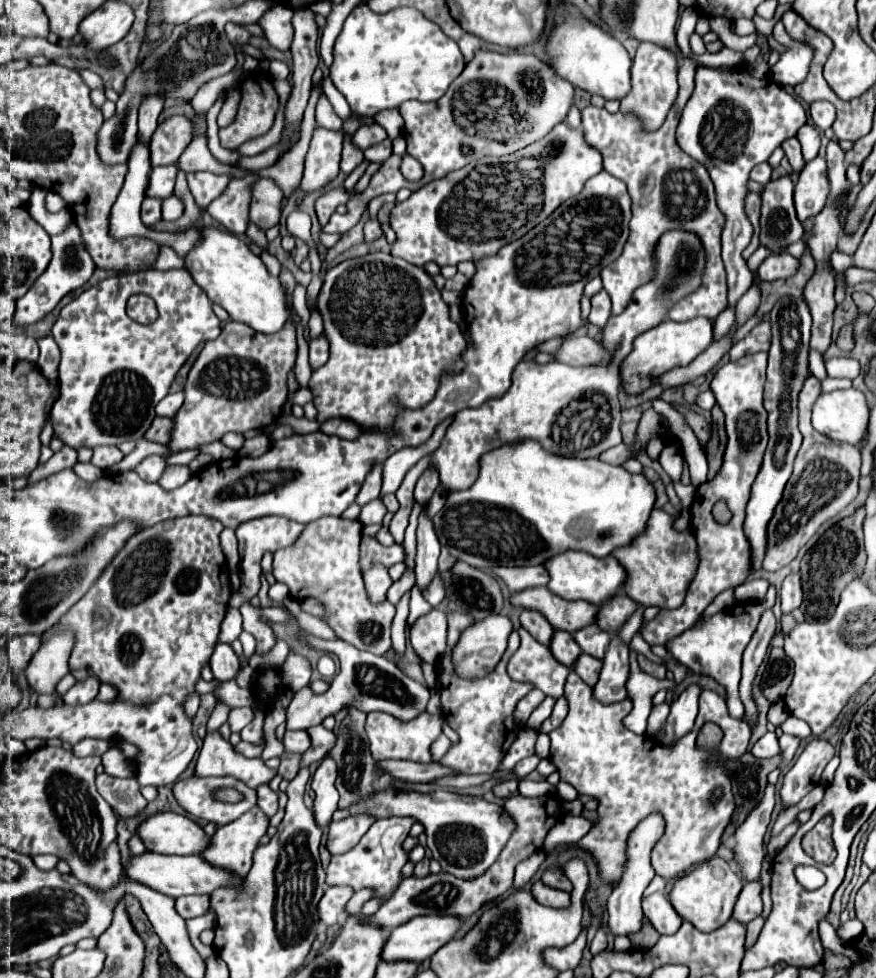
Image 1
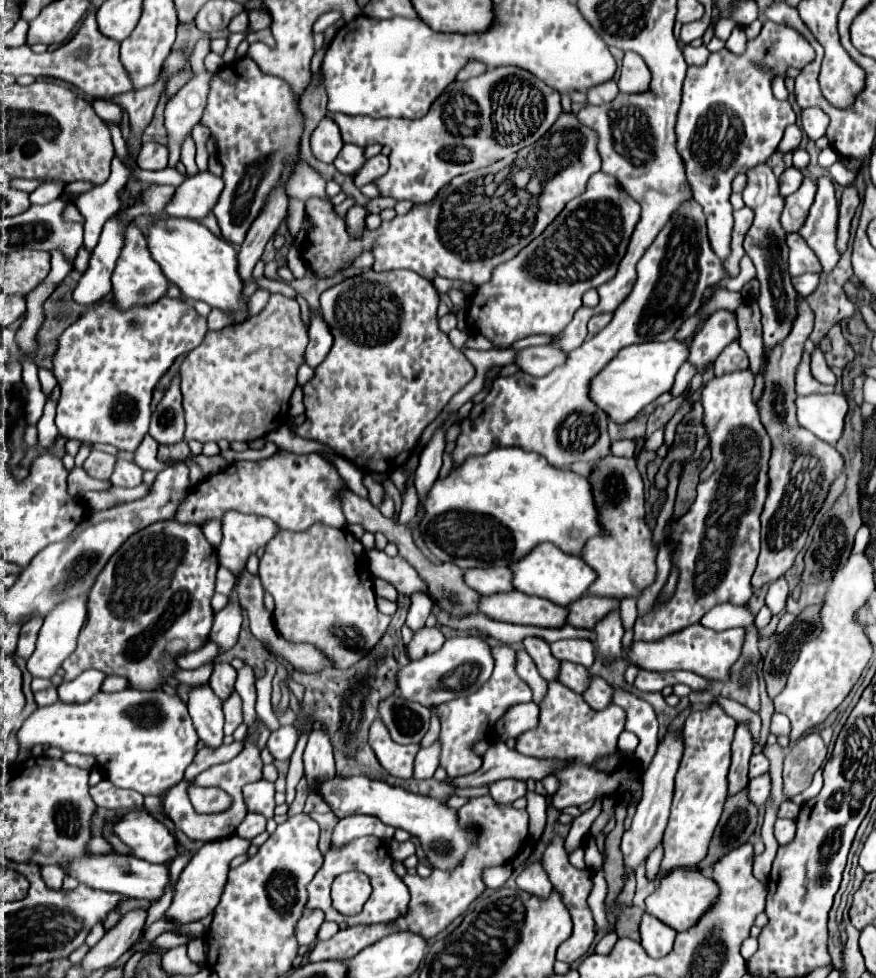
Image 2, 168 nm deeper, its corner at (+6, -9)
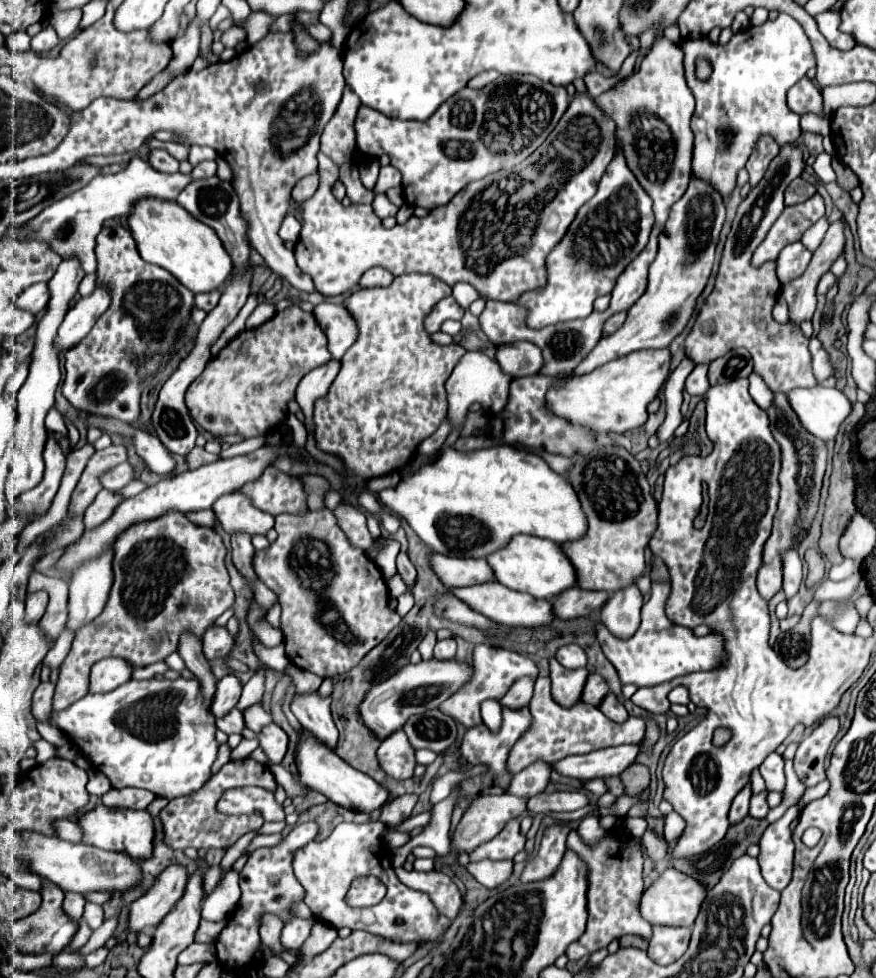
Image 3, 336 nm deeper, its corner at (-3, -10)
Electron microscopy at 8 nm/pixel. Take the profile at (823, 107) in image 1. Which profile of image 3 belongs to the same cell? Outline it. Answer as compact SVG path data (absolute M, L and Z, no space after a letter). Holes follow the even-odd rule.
M803 77L801 81L797 81L789 93L787 93L787 103L789 103L789 109L795 111L795 113L823 113L823 97L821 97L821 91L819 87L809 79L809 77Z

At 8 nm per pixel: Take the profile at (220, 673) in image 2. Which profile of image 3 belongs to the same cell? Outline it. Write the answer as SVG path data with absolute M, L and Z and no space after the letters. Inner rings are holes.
M227 675L223 679L217 681L217 689L215 689L215 695L213 695L213 701L211 701L211 713L219 719L219 717L225 717L239 701L241 697L241 683L235 675Z

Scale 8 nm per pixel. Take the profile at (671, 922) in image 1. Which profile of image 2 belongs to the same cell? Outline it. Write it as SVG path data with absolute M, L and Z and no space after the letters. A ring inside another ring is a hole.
M644 912L644 916L642 916L640 934L642 934L640 944L652 958L666 956L672 950L672 944L676 938L676 932L670 926L660 922L656 916L650 916L648 912Z

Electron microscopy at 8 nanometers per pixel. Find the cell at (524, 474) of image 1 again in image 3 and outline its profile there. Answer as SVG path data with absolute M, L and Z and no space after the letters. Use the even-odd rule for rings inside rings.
M507 445L467 453L441 447L433 463L407 475L409 467L411 463L401 467L399 483L379 491L377 497L391 513L405 519L435 553L485 559L517 533L565 543L583 537L587 529L573 487L563 475L551 471L539 455Z

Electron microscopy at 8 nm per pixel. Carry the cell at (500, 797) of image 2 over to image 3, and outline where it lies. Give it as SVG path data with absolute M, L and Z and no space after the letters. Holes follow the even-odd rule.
M535 761L513 777L513 785L509 785L509 793L517 793L523 797L533 797L545 791L551 775L551 765L547 761Z

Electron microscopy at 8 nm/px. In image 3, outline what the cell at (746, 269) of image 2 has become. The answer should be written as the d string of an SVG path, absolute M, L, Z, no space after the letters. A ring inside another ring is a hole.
M819 193L799 205L785 207L781 217L775 221L773 229L769 231L767 239L759 245L757 253L753 255L753 265L761 265L769 259L777 259L781 249L789 243L801 239L801 235L815 225L825 215L825 205Z

